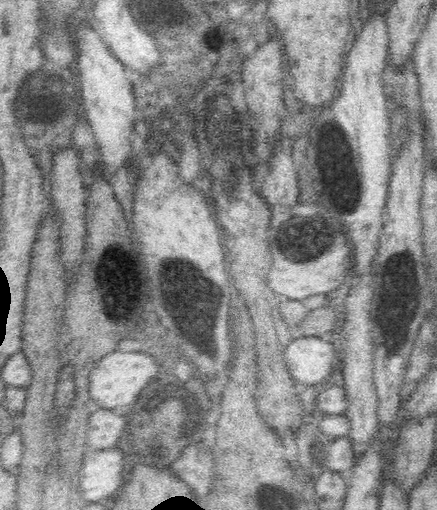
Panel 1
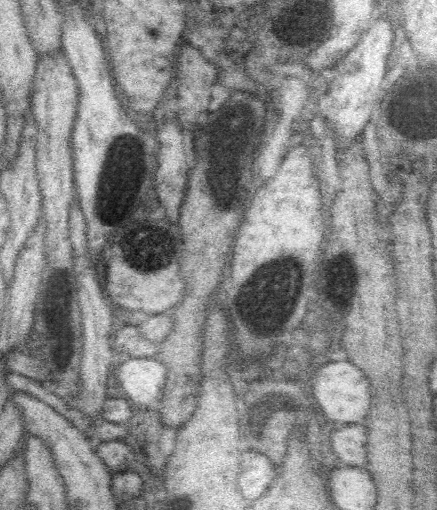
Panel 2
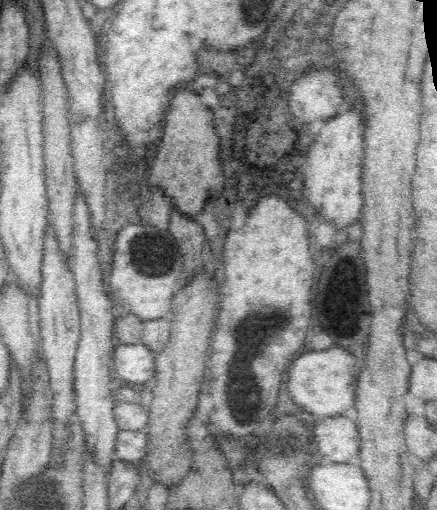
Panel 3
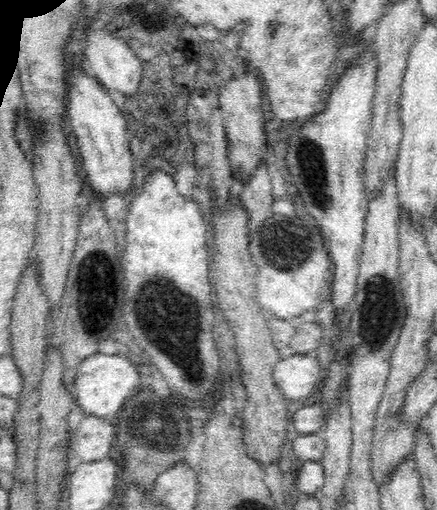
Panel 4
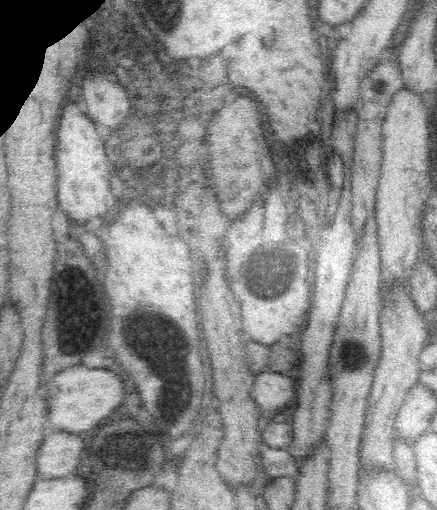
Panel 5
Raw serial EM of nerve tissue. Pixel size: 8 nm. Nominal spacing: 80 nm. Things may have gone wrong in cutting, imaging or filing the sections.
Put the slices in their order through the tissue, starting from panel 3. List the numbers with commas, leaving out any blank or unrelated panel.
3, 5, 4, 1, 2

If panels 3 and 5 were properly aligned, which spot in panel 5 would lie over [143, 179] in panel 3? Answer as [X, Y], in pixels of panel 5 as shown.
[290, 192]

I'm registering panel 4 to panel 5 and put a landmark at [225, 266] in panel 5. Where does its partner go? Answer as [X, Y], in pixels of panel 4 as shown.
[240, 240]

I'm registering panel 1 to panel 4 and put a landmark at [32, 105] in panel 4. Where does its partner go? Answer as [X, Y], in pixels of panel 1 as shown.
[48, 91]

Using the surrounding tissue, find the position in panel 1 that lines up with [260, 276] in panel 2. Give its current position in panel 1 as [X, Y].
[195, 267]

